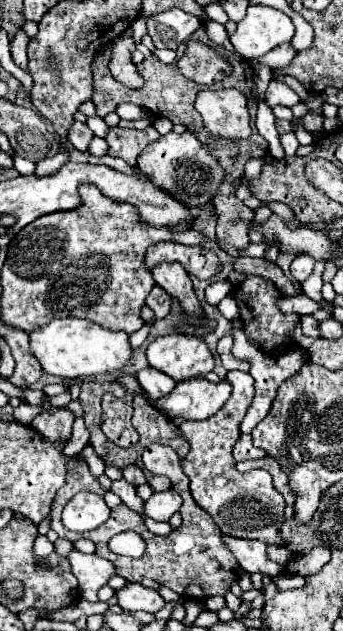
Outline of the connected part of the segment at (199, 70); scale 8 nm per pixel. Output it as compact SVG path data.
M188 42L186 54L178 60L180 74L198 82L212 84L212 48L200 42Z

